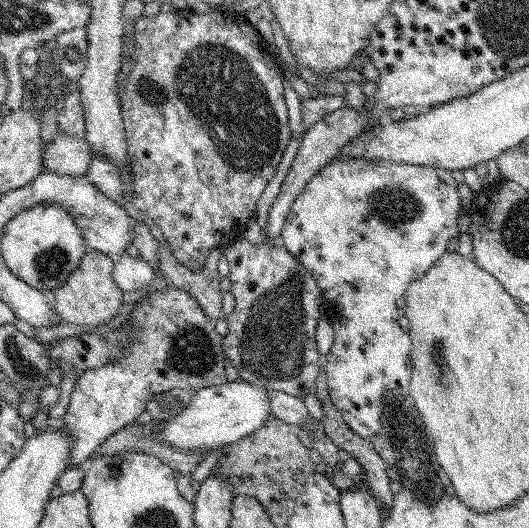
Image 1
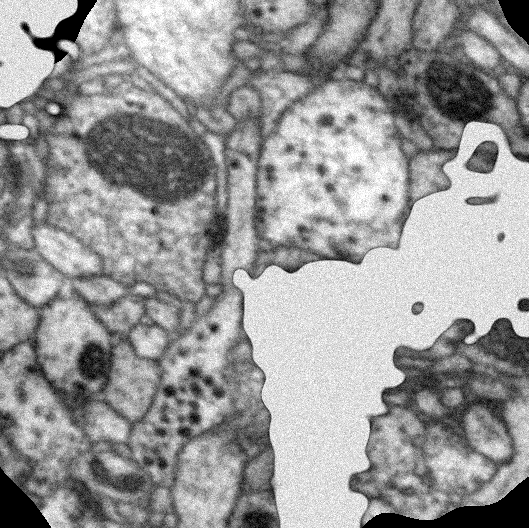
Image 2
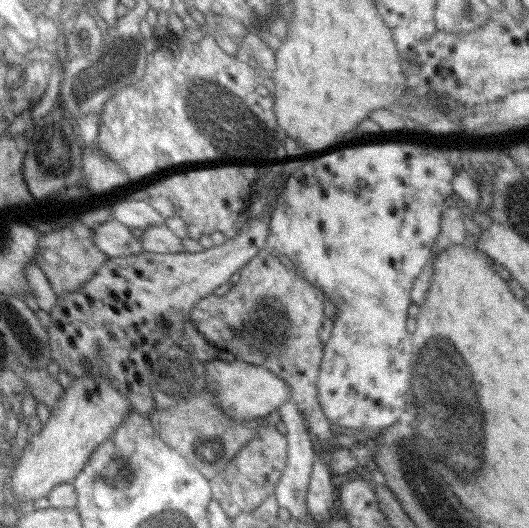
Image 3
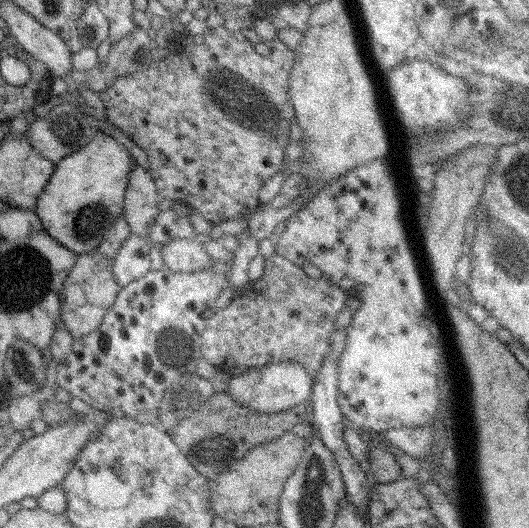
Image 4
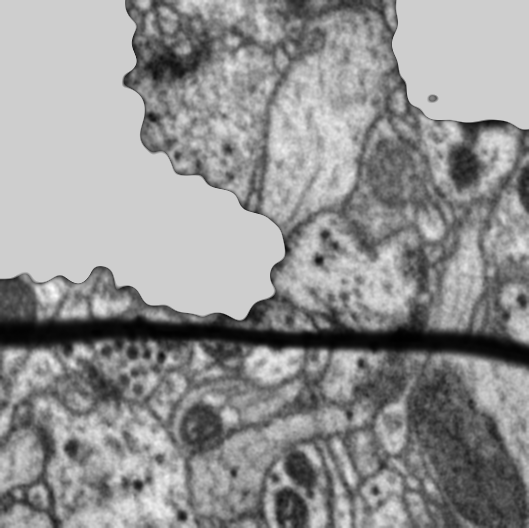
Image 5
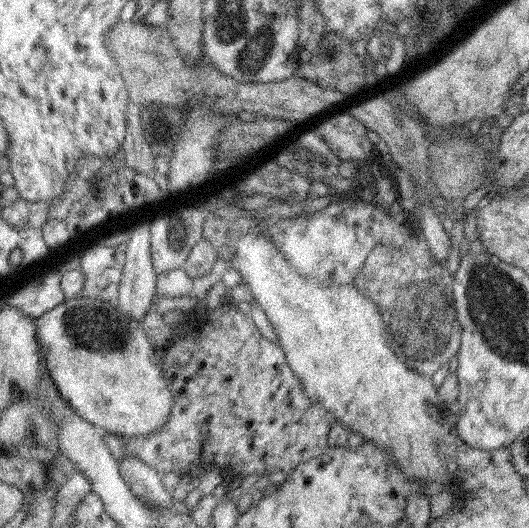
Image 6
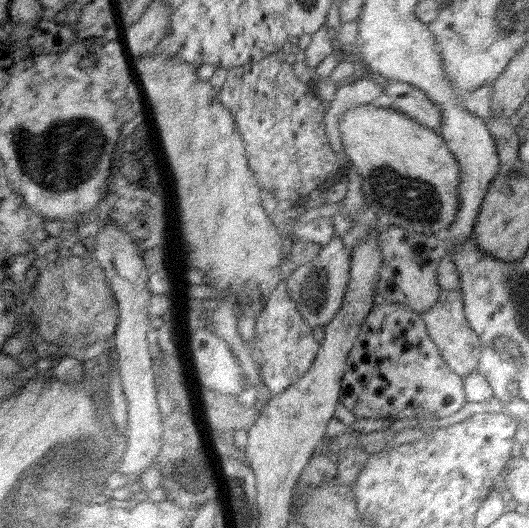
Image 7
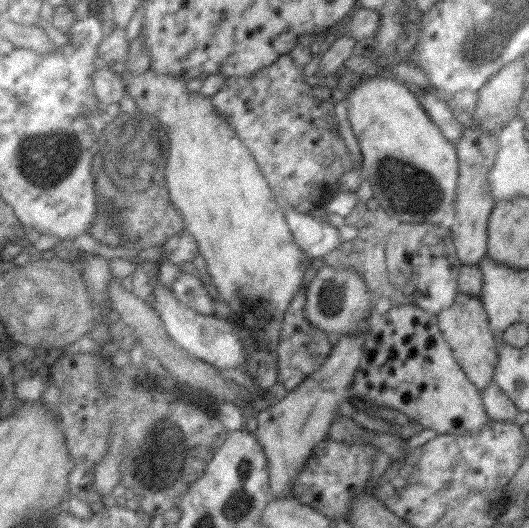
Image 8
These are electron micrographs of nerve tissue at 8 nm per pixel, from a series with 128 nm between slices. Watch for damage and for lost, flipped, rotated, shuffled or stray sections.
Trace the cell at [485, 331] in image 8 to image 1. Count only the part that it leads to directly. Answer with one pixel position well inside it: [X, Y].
[93, 295]

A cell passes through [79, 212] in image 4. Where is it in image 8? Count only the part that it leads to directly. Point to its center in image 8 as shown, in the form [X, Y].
[414, 170]

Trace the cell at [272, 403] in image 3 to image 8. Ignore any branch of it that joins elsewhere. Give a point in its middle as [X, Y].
[210, 338]

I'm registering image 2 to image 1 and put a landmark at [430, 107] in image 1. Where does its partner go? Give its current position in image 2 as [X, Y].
[301, 35]

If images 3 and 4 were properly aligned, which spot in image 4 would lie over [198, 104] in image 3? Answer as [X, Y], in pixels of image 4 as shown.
[205, 80]

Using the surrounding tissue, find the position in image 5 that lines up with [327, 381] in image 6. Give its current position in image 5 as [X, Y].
[293, 135]

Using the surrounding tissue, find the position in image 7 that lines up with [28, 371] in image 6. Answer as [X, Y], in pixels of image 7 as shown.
[490, 184]

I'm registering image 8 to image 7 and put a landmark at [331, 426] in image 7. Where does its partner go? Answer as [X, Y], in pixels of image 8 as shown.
[345, 418]

